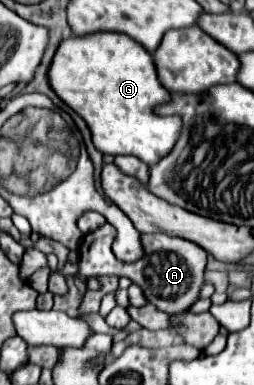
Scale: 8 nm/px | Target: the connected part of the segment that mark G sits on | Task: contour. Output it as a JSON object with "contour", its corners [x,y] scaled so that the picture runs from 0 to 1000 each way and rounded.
{"contour":[[[394,81],[378,91],[244,101],[189,179],[189,216],[339,314],[362,371],[394,397],[528,403],[598,429],[677,387],[717,330],[709,304],[622,304],[598,288],[614,268],[669,257],[606,179],[598,143],[528,101]]]}

